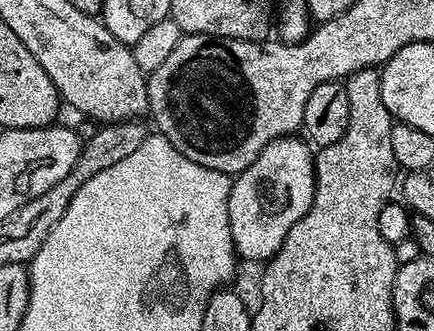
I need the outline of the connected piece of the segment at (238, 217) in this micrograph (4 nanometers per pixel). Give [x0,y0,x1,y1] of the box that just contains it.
[228,135,316,263]

